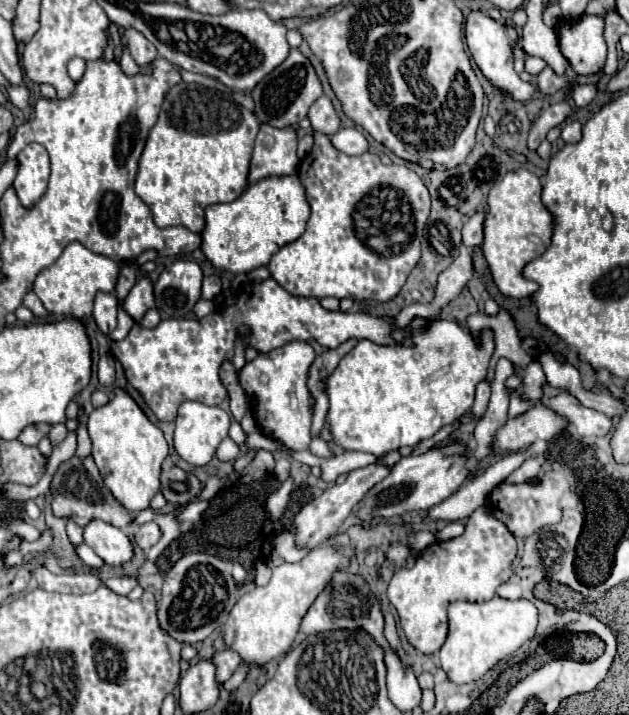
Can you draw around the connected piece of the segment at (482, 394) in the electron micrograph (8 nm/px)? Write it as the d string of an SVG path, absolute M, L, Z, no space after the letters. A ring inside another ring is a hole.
M479 382L477 384L477 390L475 390L475 402L471 406L471 414L475 418L481 418L483 412L487 410L487 404L489 404L489 394L491 394L491 384L489 382Z

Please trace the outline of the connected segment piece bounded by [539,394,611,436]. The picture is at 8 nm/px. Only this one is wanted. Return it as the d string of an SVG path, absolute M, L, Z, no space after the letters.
M557 394L551 398L541 398L539 404L551 408L557 416L561 416L569 428L579 432L581 436L605 436L611 432L611 418L595 412L591 408L581 406L569 394Z

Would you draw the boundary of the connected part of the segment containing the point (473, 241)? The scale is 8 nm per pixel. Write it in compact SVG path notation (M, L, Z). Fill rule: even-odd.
M477 212L475 216L471 216L471 220L463 226L463 244L467 248L475 248L483 244L483 216L485 212Z

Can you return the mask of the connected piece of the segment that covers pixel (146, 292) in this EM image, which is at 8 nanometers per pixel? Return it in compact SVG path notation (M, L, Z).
M143 278L139 280L131 292L127 294L127 300L123 300L123 310L135 320L139 322L143 318L143 314L155 306L155 300L153 300L153 284L149 278Z

